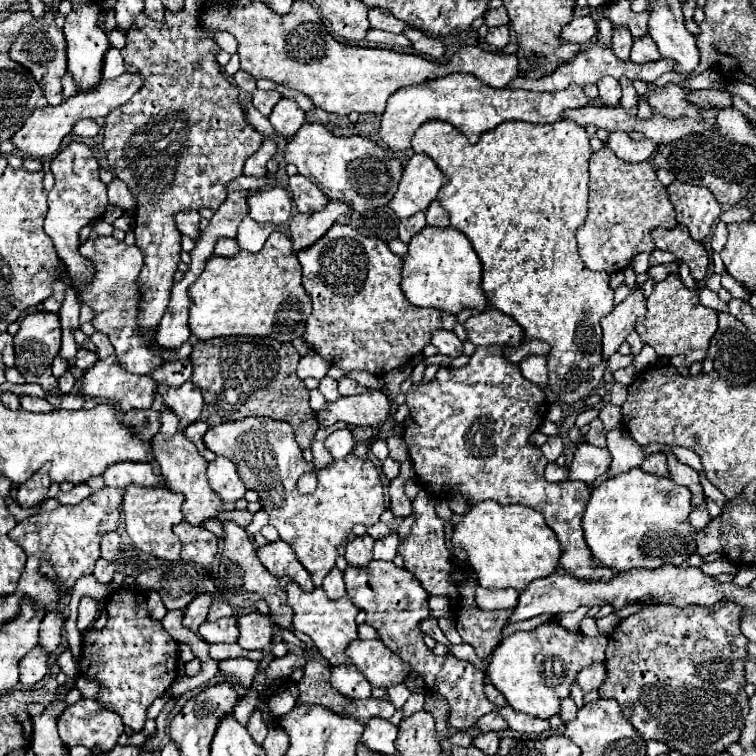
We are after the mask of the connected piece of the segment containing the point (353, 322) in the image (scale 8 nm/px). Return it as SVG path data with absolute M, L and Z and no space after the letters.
M334 224L312 248L300 250L298 260L302 264L302 284L312 300L312 314L306 322L304 340L320 354L328 364L342 368L346 374L352 370L366 370L370 374L382 376L398 366L404 366L412 356L420 354L424 346L430 344L434 330L442 328L442 312L436 308L420 308L406 300L400 290L402 258L390 252L388 244L380 238L362 236L352 226Z

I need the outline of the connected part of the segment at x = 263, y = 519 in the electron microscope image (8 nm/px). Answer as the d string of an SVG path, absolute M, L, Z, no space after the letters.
M258 510L256 514L254 514L254 520L250 522L250 526L246 528L246 532L252 536L252 534L258 534L264 526L268 524L268 514L264 512L264 510Z

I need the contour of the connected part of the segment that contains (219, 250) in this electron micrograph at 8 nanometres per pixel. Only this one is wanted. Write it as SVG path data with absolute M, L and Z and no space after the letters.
M222 238L222 240L216 240L216 246L214 246L214 254L216 256L236 256L240 252L238 244L234 238Z

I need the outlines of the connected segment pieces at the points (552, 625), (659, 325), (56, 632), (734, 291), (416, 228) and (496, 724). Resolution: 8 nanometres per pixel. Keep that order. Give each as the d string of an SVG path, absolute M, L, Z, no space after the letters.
M550 620L530 632L514 632L504 638L494 650L486 674L516 712L546 720L560 712L560 702L570 694L578 672L604 662L604 652L604 636L590 638L582 632L568 632L556 620Z
M668 276L666 280L654 284L654 292L648 298L648 312L640 320L636 320L636 330L644 344L650 344L658 356L686 356L686 366L694 362L702 362L706 358L706 350L710 338L716 332L716 316L718 312L706 308L698 300L698 290L688 290L680 282L678 276Z
M48 612L40 622L40 640L38 646L48 654L54 654L62 642L62 624L64 616L60 612Z
M728 272L722 274L722 288L726 288L732 294L732 298L740 298L740 300L748 300L750 298L750 292L744 290Z
M418 212L416 216L410 216L408 220L400 220L398 238L408 244L410 238L412 238L414 234L418 234L424 226L426 226L426 216L424 216L424 212Z
M484 714L478 722L476 722L476 728L478 728L478 732L480 734L484 734L484 732L490 732L490 730L496 730L496 732L500 732L500 730L506 730L508 728L508 724L504 722L504 718L500 716L500 714Z

